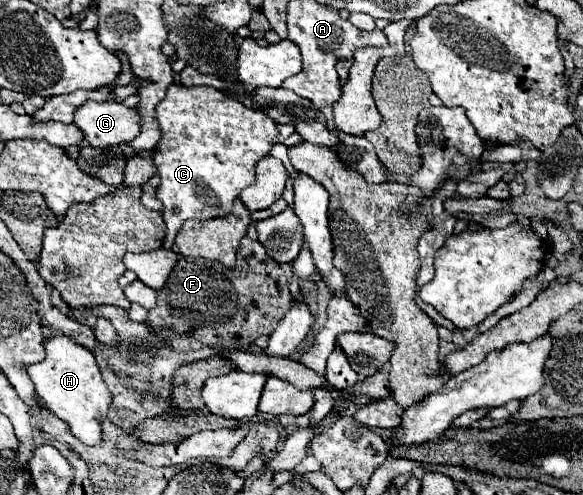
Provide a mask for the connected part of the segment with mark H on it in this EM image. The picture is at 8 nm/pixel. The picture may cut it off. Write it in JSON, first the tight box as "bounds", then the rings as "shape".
{"bounds":[26,335,112,445],"shape":[[[58,335],[44,339],[46,357],[40,363],[26,365],[26,373],[34,383],[36,395],[46,409],[64,419],[72,433],[86,445],[98,445],[102,433],[102,419],[112,405],[112,393],[102,381],[102,373],[96,365],[90,349],[74,343],[70,337]]]}

